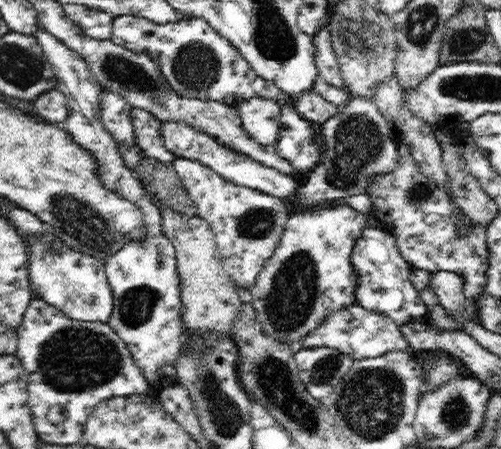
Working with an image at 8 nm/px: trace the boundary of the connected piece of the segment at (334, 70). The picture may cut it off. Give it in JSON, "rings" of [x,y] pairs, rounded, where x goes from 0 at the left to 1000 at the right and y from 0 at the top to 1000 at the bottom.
{"rings":[[[653,38],[637,69],[625,80],[635,169],[643,178],[647,176],[649,185],[667,189],[673,198],[685,198],[691,189],[681,171],[677,138],[665,114],[665,102],[661,102],[657,53],[659,38]]]}

